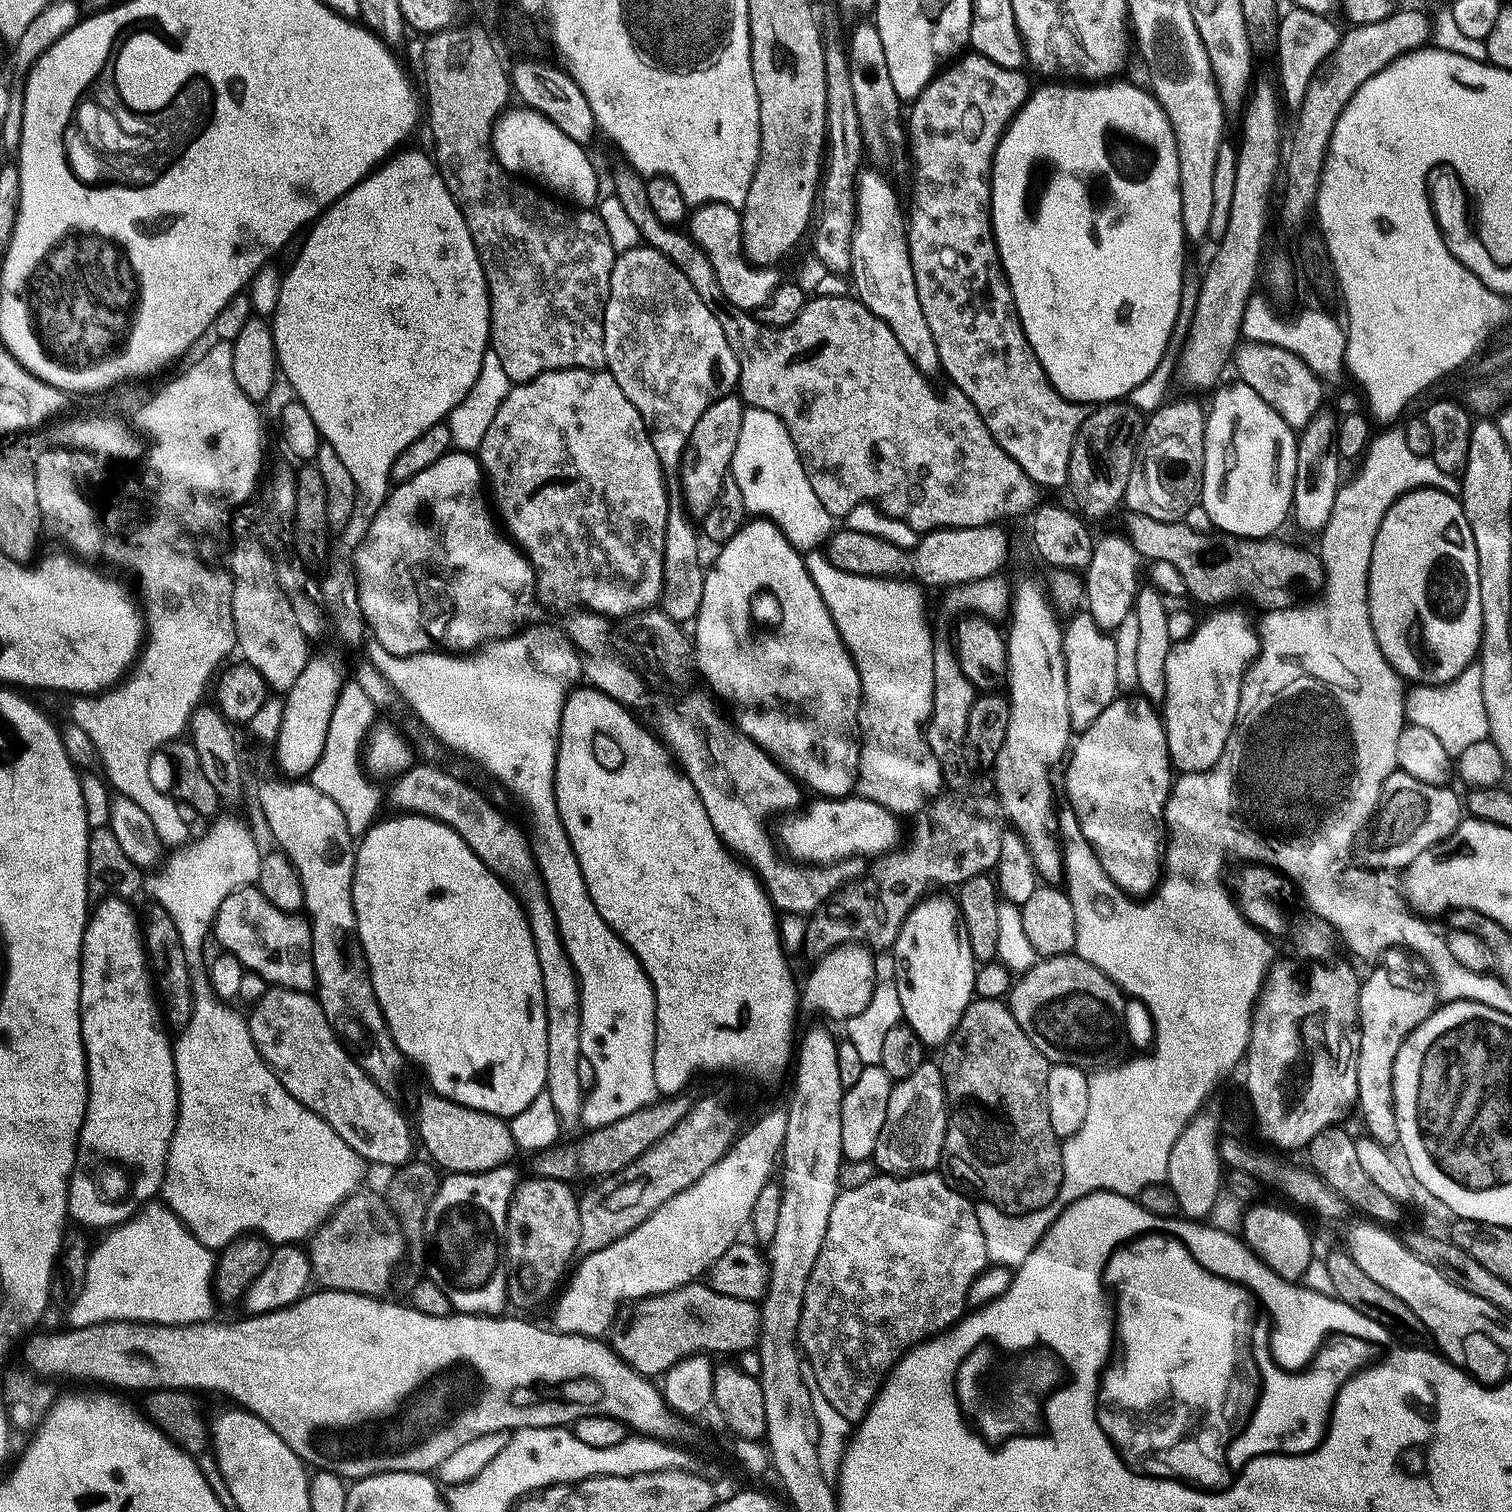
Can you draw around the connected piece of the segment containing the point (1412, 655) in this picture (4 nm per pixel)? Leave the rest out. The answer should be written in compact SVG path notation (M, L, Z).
M1420 488L1406 493L1386 514L1378 530L1373 546L1372 565L1368 571L1369 616L1378 646L1385 656L1386 662L1405 682L1416 686L1443 686L1457 680L1467 668L1473 667L1472 660L1482 652L1484 643L1484 615L1482 614L1482 586L1480 585L1480 567L1478 566L1478 546L1474 542L1474 530L1470 530L1470 522L1464 513L1464 505L1459 499L1447 496L1437 488Z

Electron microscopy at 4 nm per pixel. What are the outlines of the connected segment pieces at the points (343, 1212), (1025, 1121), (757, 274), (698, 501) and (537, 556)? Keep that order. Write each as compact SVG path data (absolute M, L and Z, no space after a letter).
M357 1191L348 1197L321 1226L315 1236L311 1237L310 1257L312 1262L312 1274L315 1283L320 1283L321 1289L330 1292L349 1292L359 1296L375 1296L377 1298L385 1295L387 1288L393 1287L396 1273L403 1261L406 1245L402 1226L398 1218L390 1210L387 1199L383 1195L375 1196L372 1192Z
M965 1104L955 1105L948 1121L948 1133L946 1134L946 1146L944 1147L944 1158L942 1161L942 1175L957 1192L963 1192L969 1198L977 1201L998 1206L1011 1216L1025 1216L1031 1212L1043 1212L1053 1207L1060 1198L1060 1188L1064 1184L1064 1149L1061 1141L1051 1128L1051 1118L1048 1113L1048 1104L1003 1104L1000 1108L988 1104Z
M703 204L690 216L690 235L692 241L704 251L718 274L718 286L722 286L722 294L738 310L756 314L760 308L770 302L771 296L781 288L782 278L776 268L758 268L751 264L744 253L744 235L742 234L741 213L725 204Z
M739 395L726 396L710 406L698 426L694 426L694 434L684 451L678 483L684 487L683 499L697 522L706 521L712 509L721 503L720 495L724 492L724 483L729 483L734 454L738 450L738 438L742 438L745 411L746 405Z
M571 368L565 372L547 372L528 384L517 384L512 393L502 402L502 410L490 425L488 442L478 453L480 467L486 473L486 484L491 489L495 511L500 511L499 519L504 519L503 527L517 548L527 556L538 573L538 596L541 601L553 604L560 612L575 613L575 608L584 608L585 613L602 616L609 621L624 620L627 616L639 618L651 612L664 599L664 559L666 558L666 522L672 500L668 496L669 477L664 475L664 467L654 450L654 442L648 433L642 414L634 410L634 402L622 394L622 386L614 382L608 371L591 372L581 368Z

